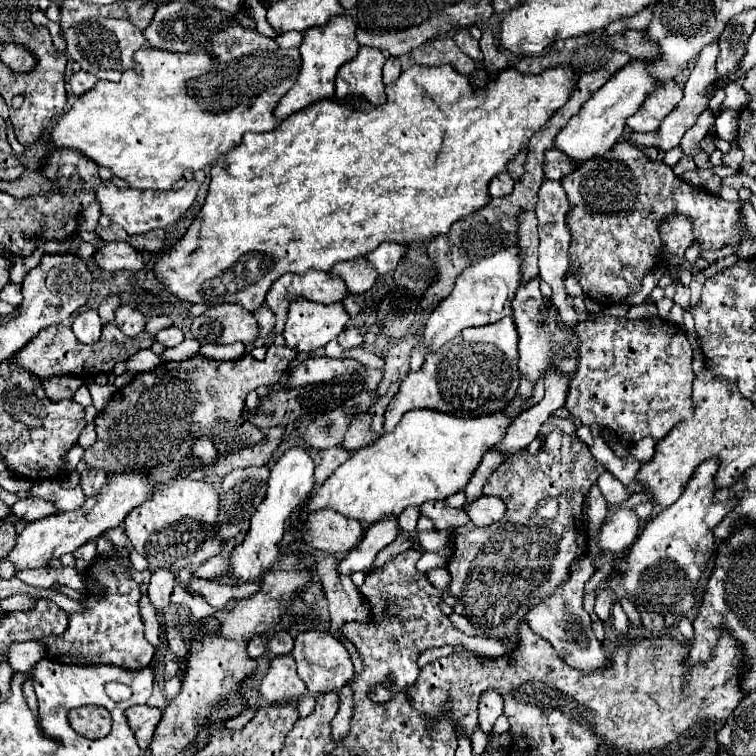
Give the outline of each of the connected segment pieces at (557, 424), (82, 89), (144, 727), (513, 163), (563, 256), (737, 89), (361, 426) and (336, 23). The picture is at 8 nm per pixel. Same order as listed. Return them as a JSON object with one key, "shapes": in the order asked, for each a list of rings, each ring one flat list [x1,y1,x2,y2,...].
{"shapes":[[[550,416,550,420,546,420,546,424,542,424,538,436,544,440,554,428,560,428,562,432,566,432,570,436,574,436,574,432,576,432,576,426,574,426,572,418,556,418,556,416]],[[80,70,80,72,76,72,76,74,70,78,70,88,72,88,72,92,78,96,78,94,86,94,88,90,92,90,96,82,98,82,98,78,96,78,94,74]],[[142,704,142,706,130,706,126,710,128,724,134,730,136,740,138,740,138,746,142,750,146,750,148,744,152,742,154,728,156,728,160,716,162,716,162,710,160,708,152,708,152,706,146,706,146,704]],[[522,148,520,154,518,154,516,158,512,158,512,160,508,162,508,166,506,166,508,174,510,174,514,180,520,180,520,178,522,178,522,174,524,174,524,162,526,162,526,148]],[[546,180,539,189,538,198,535,213,538,219,538,230,540,230,540,248,538,248,540,278,546,284,550,284,550,288,552,288,552,304,560,312,560,318,562,318,564,326,570,328,568,332,574,334,572,328,578,324,578,316,576,316,572,304,568,302,568,294,566,294,564,282,562,282,562,278,564,278,568,266,570,266,568,248,570,248,570,240,572,240,570,228,565,224,566,213,569,210,568,198,566,198,566,192,564,192,564,188,562,188,561,182,558,180]],[[732,82,732,84,728,86,728,96,726,96,724,104,722,104,722,110,726,110,726,108,736,108,736,110,740,110,742,106,748,104,748,100,750,100,750,96,748,96,748,92,742,88,742,84,740,84,740,82]],[[358,412,352,416,350,424,348,424,348,430,344,434,344,442,342,446,350,452,362,448,362,446,368,446,376,440,376,436,370,432,370,414,366,412]],[[346,14,332,16,324,26,308,28,304,32,304,42,300,46,300,56,302,56,300,76,294,82,294,86,286,92,286,96,282,96,282,100,276,108,276,118,284,120,294,112,304,110,312,102,332,98,334,96,334,78,336,78,340,66,354,60,358,54,358,48,360,48,360,44,356,40,356,22]]]}

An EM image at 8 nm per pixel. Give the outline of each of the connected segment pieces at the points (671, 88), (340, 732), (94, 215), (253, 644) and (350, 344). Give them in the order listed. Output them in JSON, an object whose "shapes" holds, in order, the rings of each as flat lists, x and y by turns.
{"shapes":[[[676,80,660,82,656,90,646,96,642,108,626,120,626,124,634,132,656,132,658,124,672,112,678,100,682,100,682,86]],[[342,688,340,692,340,710,332,720,332,736,334,740,342,740,348,734,350,718,352,718,352,692,350,688]],[[94,200,92,204,90,204,90,208,86,208,84,212,82,212,82,226,86,228,86,230,94,230,96,228,96,224,98,224,98,218,100,218,100,204,98,204,98,200]],[[254,636,254,638,248,642,248,654,250,654,252,658,260,658,264,652,266,652,266,646,264,646,262,638,260,638,260,636]],[[350,326,350,328,346,328,346,330,342,330,342,332,340,332,338,342,340,342,340,348,344,348,344,350,352,350,352,348,362,346,364,336,362,336,356,328,352,328,352,326]]]}

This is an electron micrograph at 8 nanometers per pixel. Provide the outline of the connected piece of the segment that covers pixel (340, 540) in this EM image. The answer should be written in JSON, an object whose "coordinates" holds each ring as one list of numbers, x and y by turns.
{"coordinates":[[316,510,310,512,300,528,302,542,310,548,338,554,338,552,350,552,360,536,362,526,354,518,346,518,334,510]]}

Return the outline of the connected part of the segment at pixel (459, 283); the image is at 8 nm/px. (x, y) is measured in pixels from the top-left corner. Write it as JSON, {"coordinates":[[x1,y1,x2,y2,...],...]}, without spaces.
{"coordinates":[[518,246,502,248,500,252,478,260,476,264,470,264,456,280,452,292,442,300,442,304,436,306,436,310,430,314,426,328,424,328,424,342,430,350,440,348,444,342,452,340,456,334,460,334,464,328,472,326,486,326,492,324,506,314,512,316,510,300,514,298,514,292,518,290,522,282,520,266,522,266,524,254]]}

